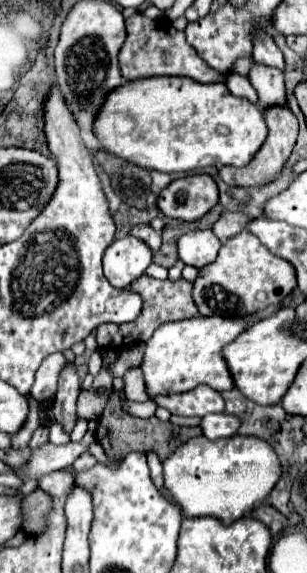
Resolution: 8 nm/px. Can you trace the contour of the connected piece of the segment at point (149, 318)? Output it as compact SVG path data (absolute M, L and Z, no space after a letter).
M148 275L138 277L130 289L140 293L140 297L144 299L144 307L142 313L132 321L132 323L122 323L122 325L102 325L96 333L98 345L100 347L110 347L110 349L122 349L126 345L130 345L130 341L148 341L148 337L152 337L154 329L158 325L162 325L162 321L180 321L180 319L190 319L198 315L198 309L192 301L192 283L186 279L178 279L178 281L158 281L152 279Z

